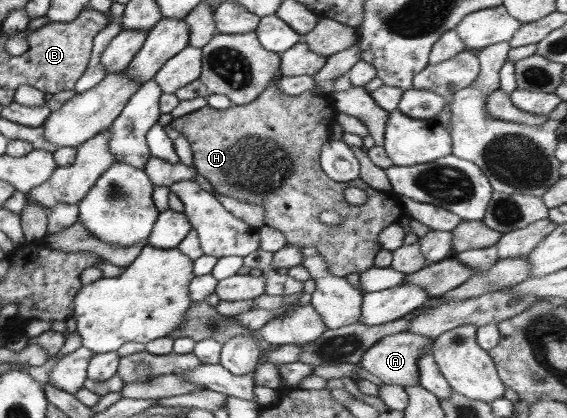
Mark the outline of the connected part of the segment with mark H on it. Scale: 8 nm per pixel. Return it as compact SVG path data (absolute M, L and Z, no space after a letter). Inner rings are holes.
M268 84L254 101L246 105L232 105L225 110L206 105L182 118L174 118L169 125L188 140L194 153L197 174L204 177L214 191L236 201L261 205L265 209L265 224L281 231L289 245L316 249L332 275L345 277L349 273L360 273L375 266L375 257L381 250L377 240L380 232L399 220L403 212L395 195L377 191L358 178L350 186L365 190L368 199L362 205L352 205L346 201L343 193L348 185L336 183L324 174L319 161L320 151L329 139L328 134L337 115L331 99L321 93L304 92L289 96L284 92L278 93L272 84ZM322 211L337 211L341 222L338 225L322 223L319 220Z

